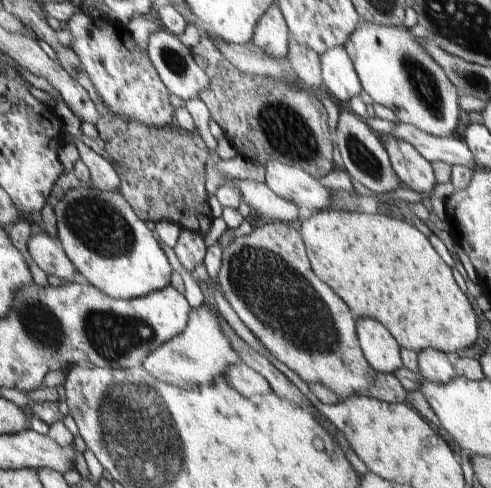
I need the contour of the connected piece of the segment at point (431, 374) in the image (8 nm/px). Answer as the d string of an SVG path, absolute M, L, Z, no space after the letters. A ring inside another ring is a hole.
M425 348L416 354L419 376L433 383L447 383L455 377L451 356L443 352Z

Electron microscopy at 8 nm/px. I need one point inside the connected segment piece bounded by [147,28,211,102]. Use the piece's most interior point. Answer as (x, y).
(175, 63)

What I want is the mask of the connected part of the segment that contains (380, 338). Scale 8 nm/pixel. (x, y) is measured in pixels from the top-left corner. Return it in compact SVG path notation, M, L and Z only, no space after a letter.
M355 317L356 332L369 365L381 373L391 373L402 366L397 342L387 333L379 320Z

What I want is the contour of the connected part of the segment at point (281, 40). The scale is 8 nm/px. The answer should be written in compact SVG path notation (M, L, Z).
M272 5L269 11L260 19L254 35L253 44L267 55L284 58L290 50L289 37L291 32L283 18L280 7Z

